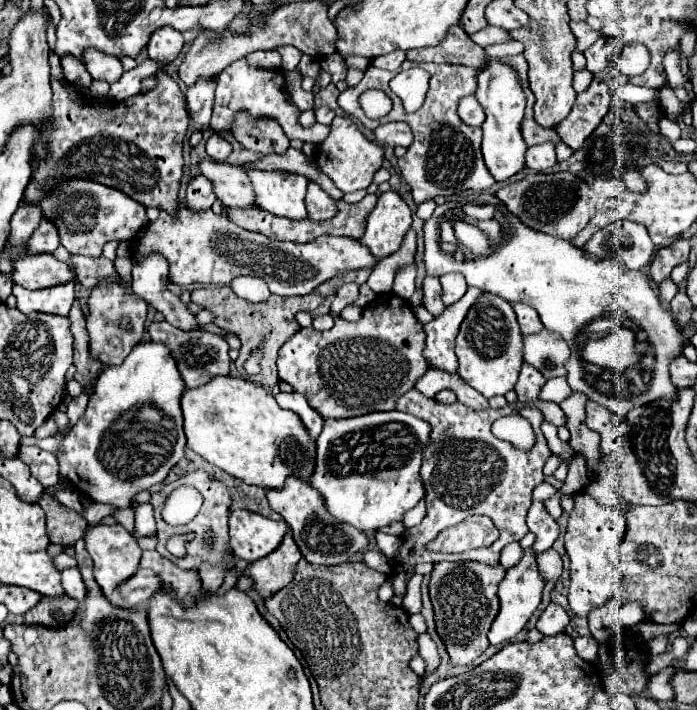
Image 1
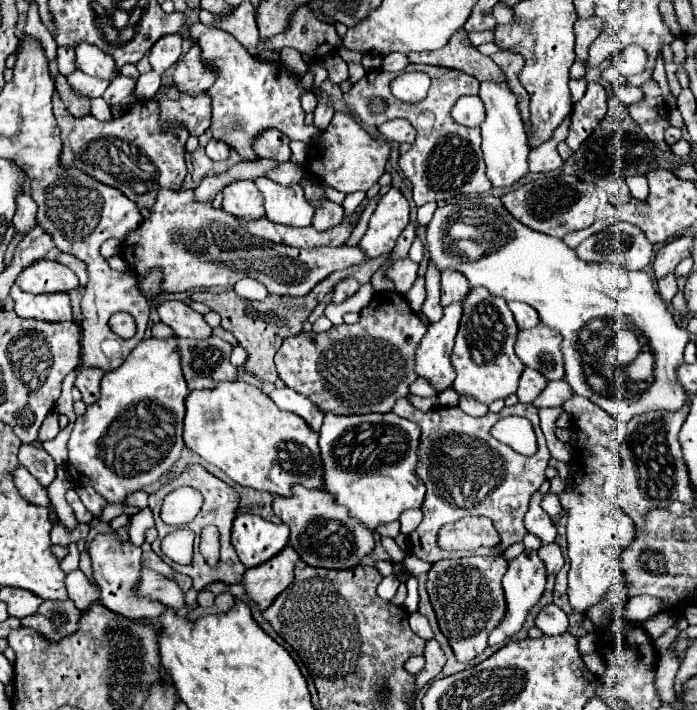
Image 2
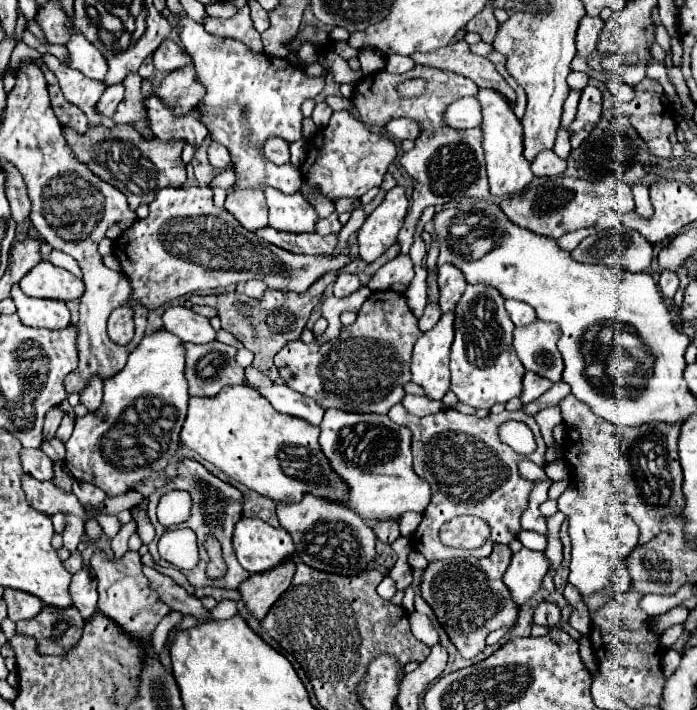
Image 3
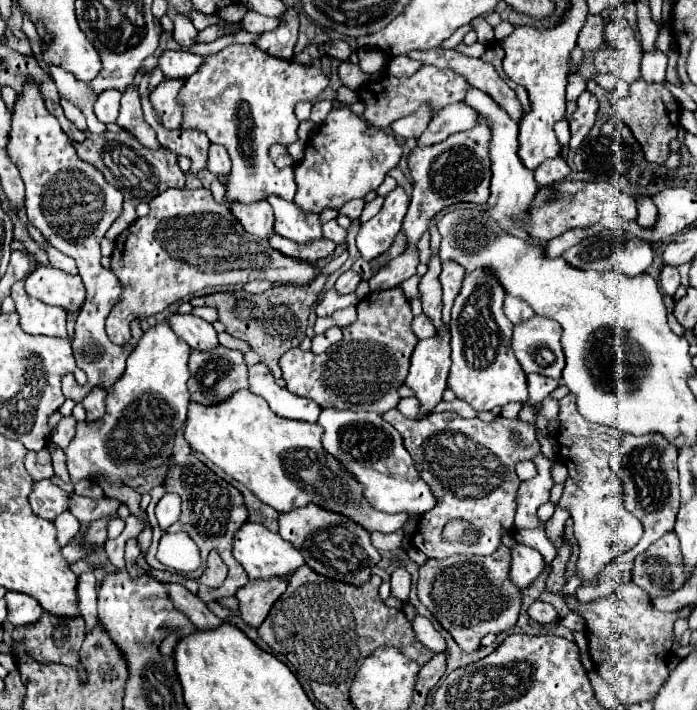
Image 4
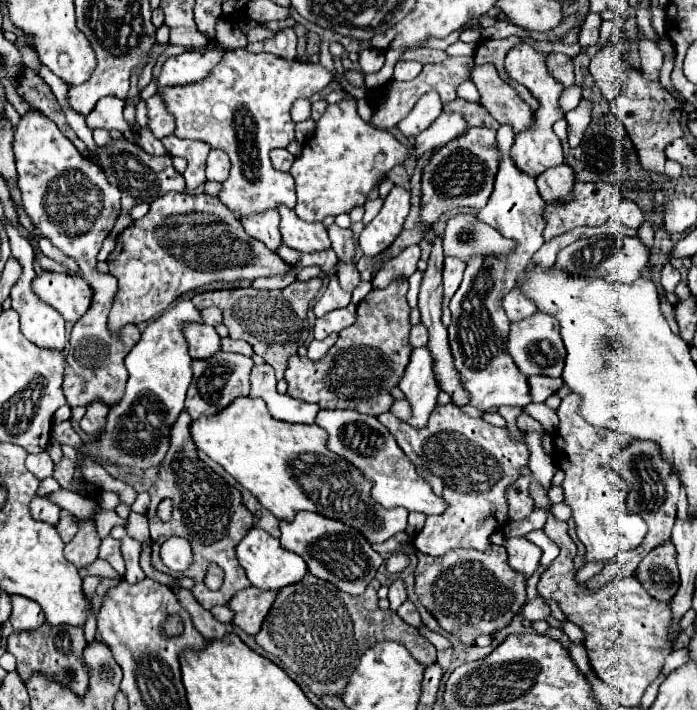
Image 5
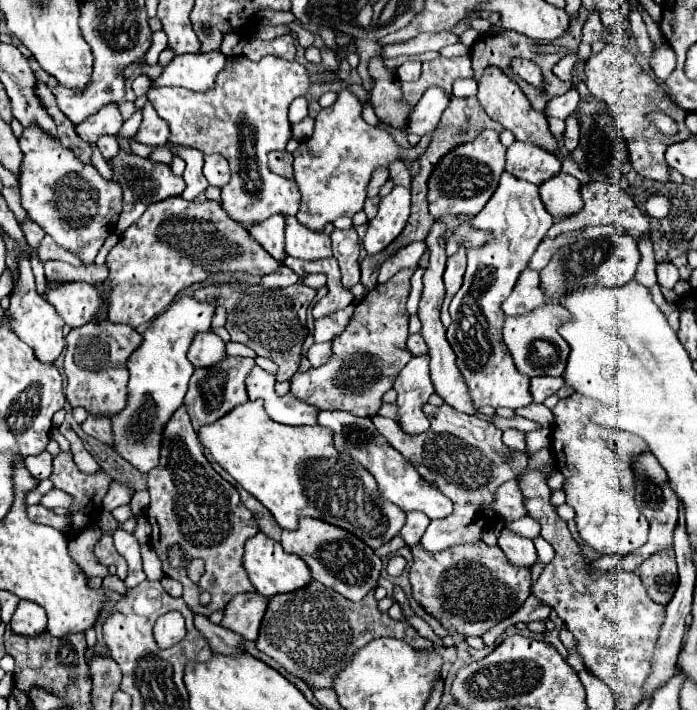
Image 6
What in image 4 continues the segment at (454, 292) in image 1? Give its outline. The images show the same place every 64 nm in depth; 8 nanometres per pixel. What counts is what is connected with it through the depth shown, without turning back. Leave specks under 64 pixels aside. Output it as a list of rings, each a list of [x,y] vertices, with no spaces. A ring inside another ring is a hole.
[[[448,260],[442,264],[442,274],[440,274],[440,282],[442,282],[442,290],[444,290],[444,308],[442,308],[442,322],[448,324],[450,322],[450,308],[454,298],[460,292],[462,286],[462,278],[464,278],[464,268],[460,264],[456,264],[454,260]]]

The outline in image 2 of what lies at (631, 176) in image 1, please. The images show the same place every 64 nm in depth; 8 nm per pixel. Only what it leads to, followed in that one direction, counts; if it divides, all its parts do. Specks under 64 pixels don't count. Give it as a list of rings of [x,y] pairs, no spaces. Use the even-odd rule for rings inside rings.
[[[634,174],[634,176],[628,178],[626,182],[628,182],[628,186],[630,186],[634,198],[638,198],[638,200],[646,200],[646,196],[648,196],[648,182],[645,176]]]

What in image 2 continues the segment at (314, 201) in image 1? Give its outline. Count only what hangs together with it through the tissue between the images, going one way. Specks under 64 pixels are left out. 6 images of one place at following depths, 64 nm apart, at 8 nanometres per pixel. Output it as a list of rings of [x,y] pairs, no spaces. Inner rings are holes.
[[[324,200],[322,202],[322,208],[316,208],[316,214],[314,214],[314,222],[312,222],[312,226],[316,228],[316,230],[330,230],[330,228],[334,228],[336,224],[340,224],[342,222],[342,206],[338,206],[338,204],[334,204],[334,202],[330,202],[330,200]]]

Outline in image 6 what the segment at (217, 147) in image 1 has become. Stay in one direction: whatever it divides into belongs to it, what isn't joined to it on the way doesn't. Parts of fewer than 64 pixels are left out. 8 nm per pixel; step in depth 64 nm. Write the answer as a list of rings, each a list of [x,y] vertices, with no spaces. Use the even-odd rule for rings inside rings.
[[[220,154],[204,156],[204,176],[206,176],[206,180],[208,180],[210,186],[222,188],[222,186],[228,184],[228,180],[230,180],[228,162],[226,162]]]

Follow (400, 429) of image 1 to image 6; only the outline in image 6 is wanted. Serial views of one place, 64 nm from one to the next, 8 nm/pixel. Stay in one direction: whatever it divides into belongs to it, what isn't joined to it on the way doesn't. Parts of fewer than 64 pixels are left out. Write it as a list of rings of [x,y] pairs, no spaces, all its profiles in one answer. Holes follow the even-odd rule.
[[[322,410],[318,416],[318,424],[326,426],[334,432],[334,442],[336,442],[336,448],[340,452],[348,452],[356,462],[364,464],[364,468],[376,478],[376,482],[380,486],[380,494],[384,500],[394,502],[404,512],[420,510],[430,520],[444,518],[444,516],[450,516],[454,512],[452,500],[448,500],[438,488],[432,488],[432,484],[428,484],[428,480],[424,480],[416,472],[416,468],[412,468],[412,464],[408,460],[404,460],[404,456],[398,450],[388,446],[388,442],[376,432],[370,418],[358,418],[354,414],[338,412],[338,410],[332,410],[332,412]]]

